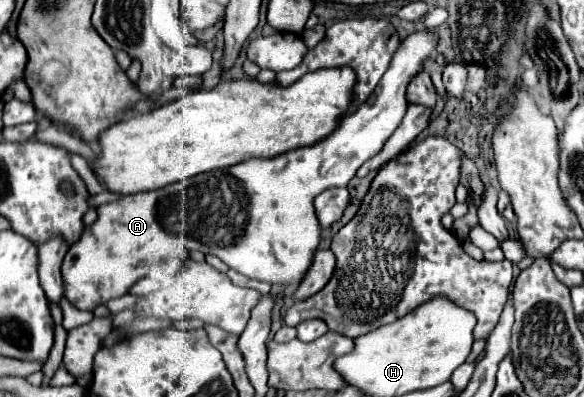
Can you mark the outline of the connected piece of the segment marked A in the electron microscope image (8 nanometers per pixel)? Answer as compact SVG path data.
M417 31L401 41L391 67L387 69L371 97L353 115L345 117L337 125L335 133L327 135L315 145L291 149L271 159L247 159L233 167L195 175L157 191L123 195L117 201L97 207L97 221L83 229L81 237L69 247L67 255L63 257L61 277L65 297L77 309L93 311L99 303L107 303L109 299L125 295L133 283L147 275L145 271L151 267L155 257L169 257L175 247L217 255L231 269L251 279L267 281L271 285L283 283L297 287L297 283L303 279L303 273L307 273L311 265L321 235L319 221L315 221L315 209L311 209L311 197L329 187L345 187L355 177L355 171L383 147L385 139L393 133L393 129L399 127L399 121L407 111L405 89L411 77L423 71L423 61L433 55L435 47L437 37L433 31Z

